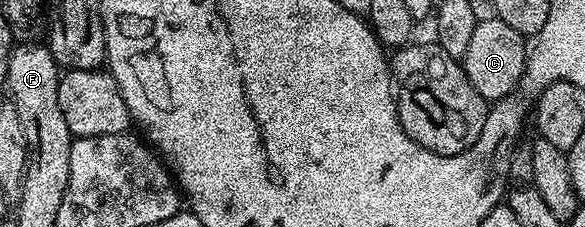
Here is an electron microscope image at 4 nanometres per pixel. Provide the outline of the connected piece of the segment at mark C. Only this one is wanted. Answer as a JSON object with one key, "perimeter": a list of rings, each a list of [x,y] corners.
{"perimeter":[[[498,18],[490,19],[480,19],[461,63],[463,73],[469,78],[473,90],[477,90],[483,100],[494,102],[504,100],[518,89],[519,81],[523,79],[523,72],[527,68],[529,44],[522,34],[513,30],[513,26],[505,26],[505,22]]]}

